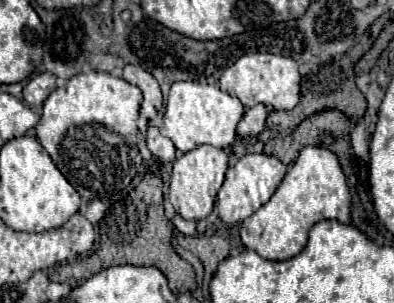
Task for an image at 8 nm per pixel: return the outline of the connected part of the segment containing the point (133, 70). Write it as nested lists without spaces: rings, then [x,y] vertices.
[[[128,64],[128,66],[124,66],[124,80],[130,84],[136,84],[144,94],[140,114],[148,120],[160,118],[164,112],[164,98],[162,98],[162,92],[160,92],[156,78],[150,72],[142,70],[140,66]]]

